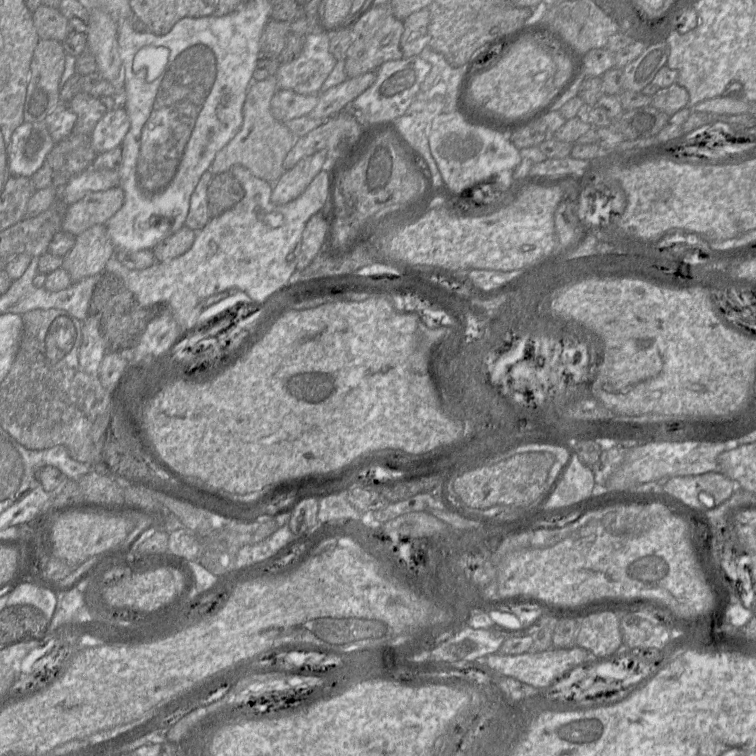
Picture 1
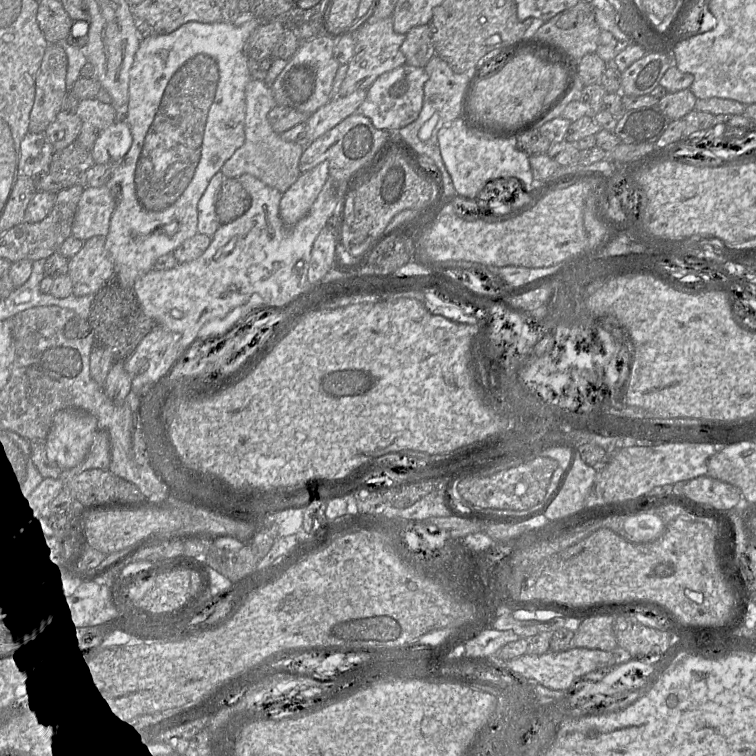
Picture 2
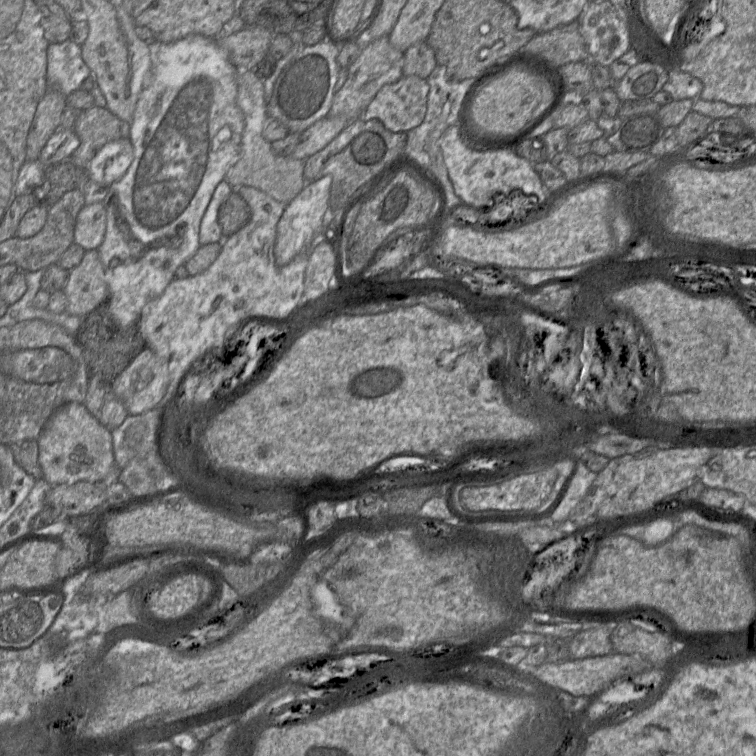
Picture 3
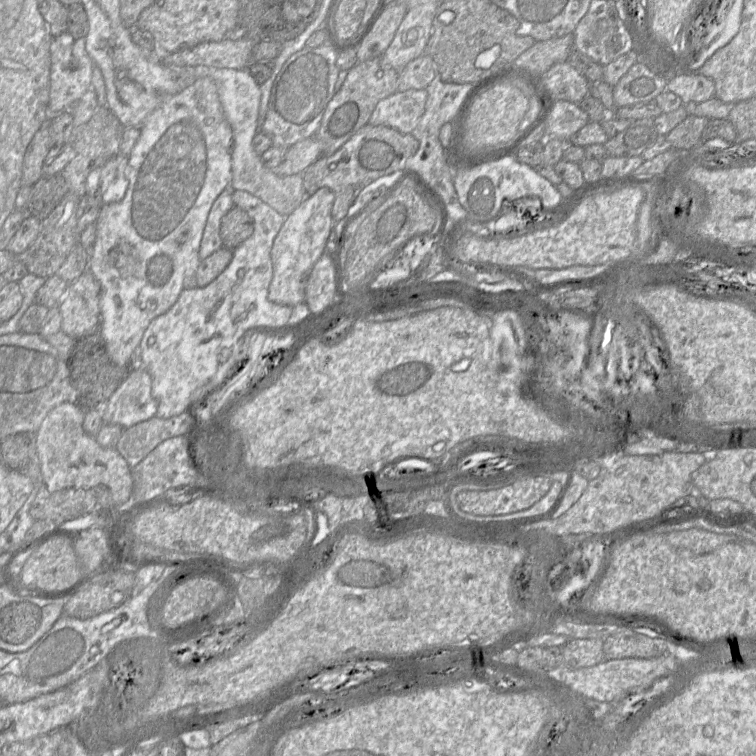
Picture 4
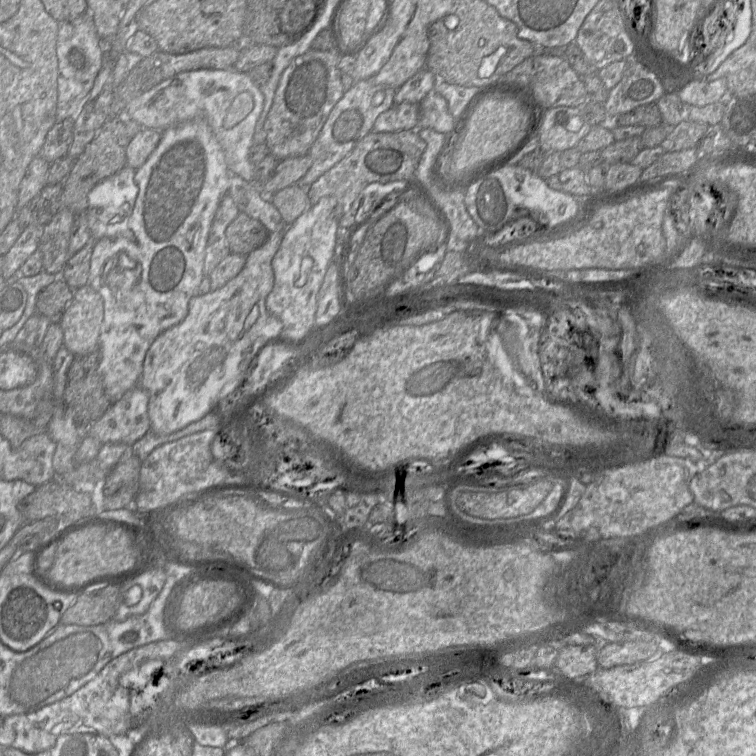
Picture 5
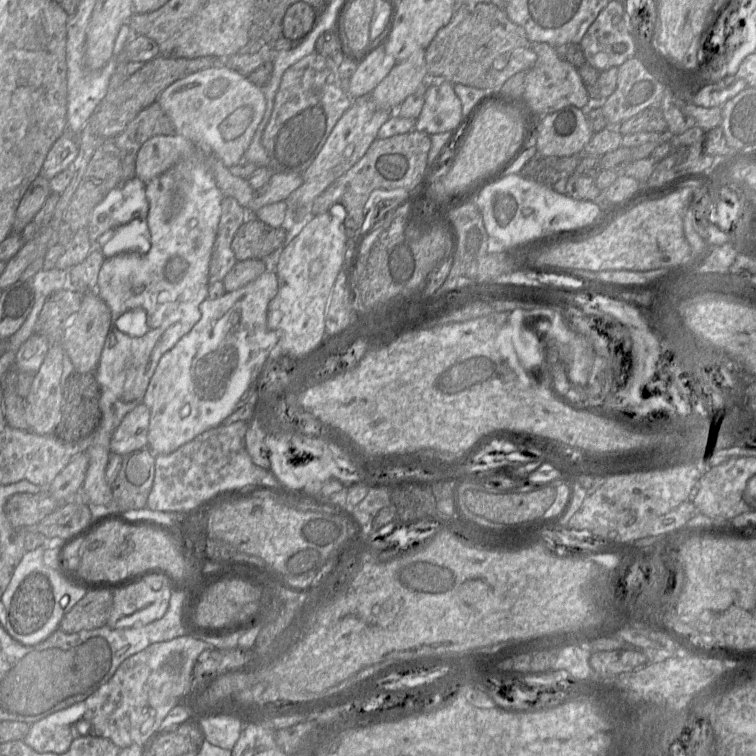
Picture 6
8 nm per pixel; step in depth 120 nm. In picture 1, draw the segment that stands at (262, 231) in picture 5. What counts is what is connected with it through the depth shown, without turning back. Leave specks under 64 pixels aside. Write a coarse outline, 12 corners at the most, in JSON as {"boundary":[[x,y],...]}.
{"boundary":[[230,171],[207,187],[210,217],[232,209],[244,188]]}

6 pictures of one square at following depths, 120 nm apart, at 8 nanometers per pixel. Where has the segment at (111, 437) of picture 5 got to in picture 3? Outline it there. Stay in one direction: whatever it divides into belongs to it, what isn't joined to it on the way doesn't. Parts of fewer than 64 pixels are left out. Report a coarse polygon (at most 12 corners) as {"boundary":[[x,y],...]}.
{"boundary":[[144,347],[111,383],[128,415],[159,405],[166,363]]}

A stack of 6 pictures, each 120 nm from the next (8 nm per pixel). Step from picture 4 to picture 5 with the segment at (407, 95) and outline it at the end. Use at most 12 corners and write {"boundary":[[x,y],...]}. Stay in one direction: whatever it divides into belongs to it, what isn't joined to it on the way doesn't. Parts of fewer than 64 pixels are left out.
{"boundary":[[394,104],[377,117],[373,130],[419,127],[420,104]]}

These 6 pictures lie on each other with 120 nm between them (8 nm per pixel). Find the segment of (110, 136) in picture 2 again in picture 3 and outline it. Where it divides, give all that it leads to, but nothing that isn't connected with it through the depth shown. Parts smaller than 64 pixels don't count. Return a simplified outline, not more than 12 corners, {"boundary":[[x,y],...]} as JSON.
{"boundary":[[130,138],[105,144],[88,178],[109,187],[133,160]]}

